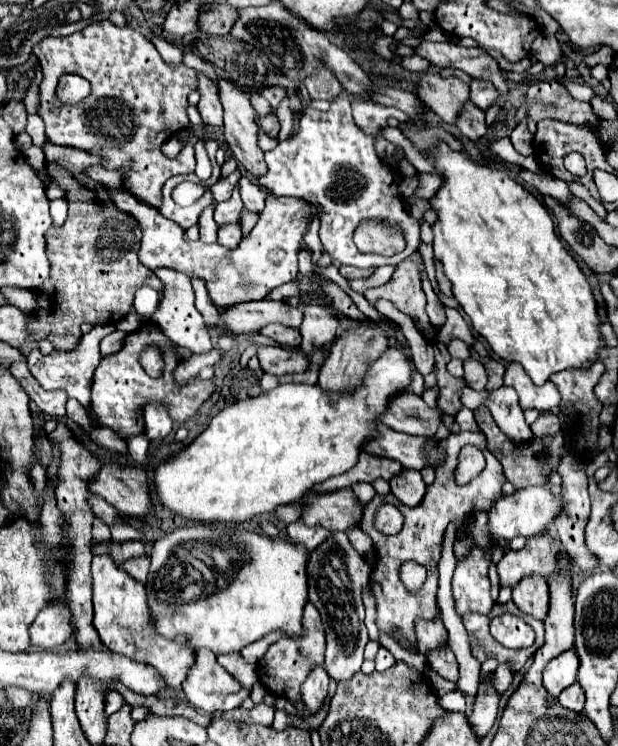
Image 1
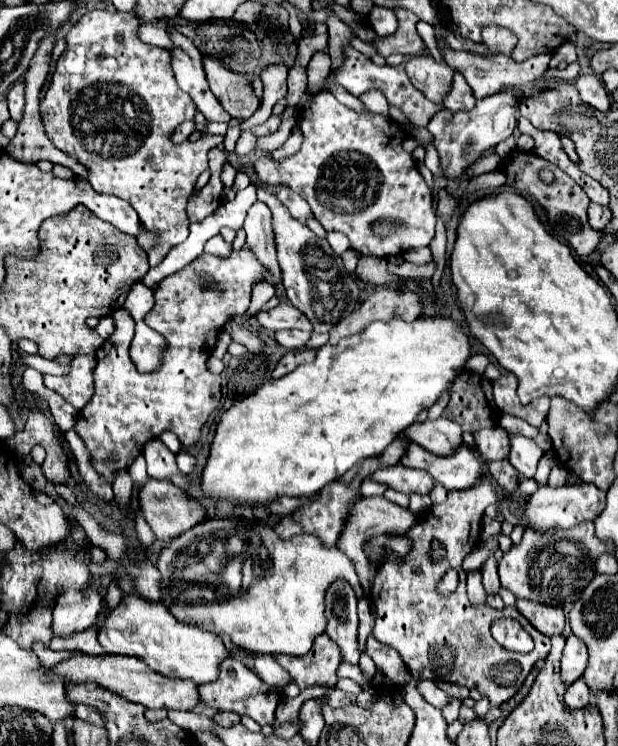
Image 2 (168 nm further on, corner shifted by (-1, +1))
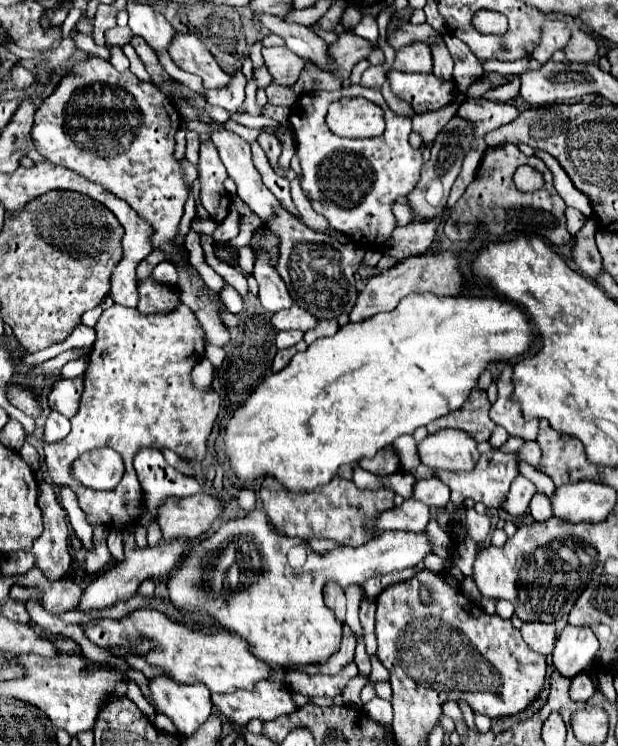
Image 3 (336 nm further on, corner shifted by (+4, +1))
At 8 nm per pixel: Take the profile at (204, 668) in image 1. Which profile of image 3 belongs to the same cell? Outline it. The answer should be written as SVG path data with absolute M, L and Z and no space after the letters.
M271 678L255 684L253 690L235 690L231 694L213 694L213 706L233 724L247 726L249 720L275 720L281 714L297 710L283 680Z

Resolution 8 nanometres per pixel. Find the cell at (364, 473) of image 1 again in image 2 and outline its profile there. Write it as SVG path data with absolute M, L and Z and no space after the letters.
M402 464L396 466L384 466L372 474L376 482L382 482L390 486L392 490L398 490L402 494L430 494L436 486L436 480L428 476L428 472L420 472L416 468L406 468Z

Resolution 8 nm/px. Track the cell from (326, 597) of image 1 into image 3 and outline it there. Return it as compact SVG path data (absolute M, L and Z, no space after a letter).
M327 584L325 586L325 604L335 610L335 616L339 620L345 618L345 594L339 584Z

